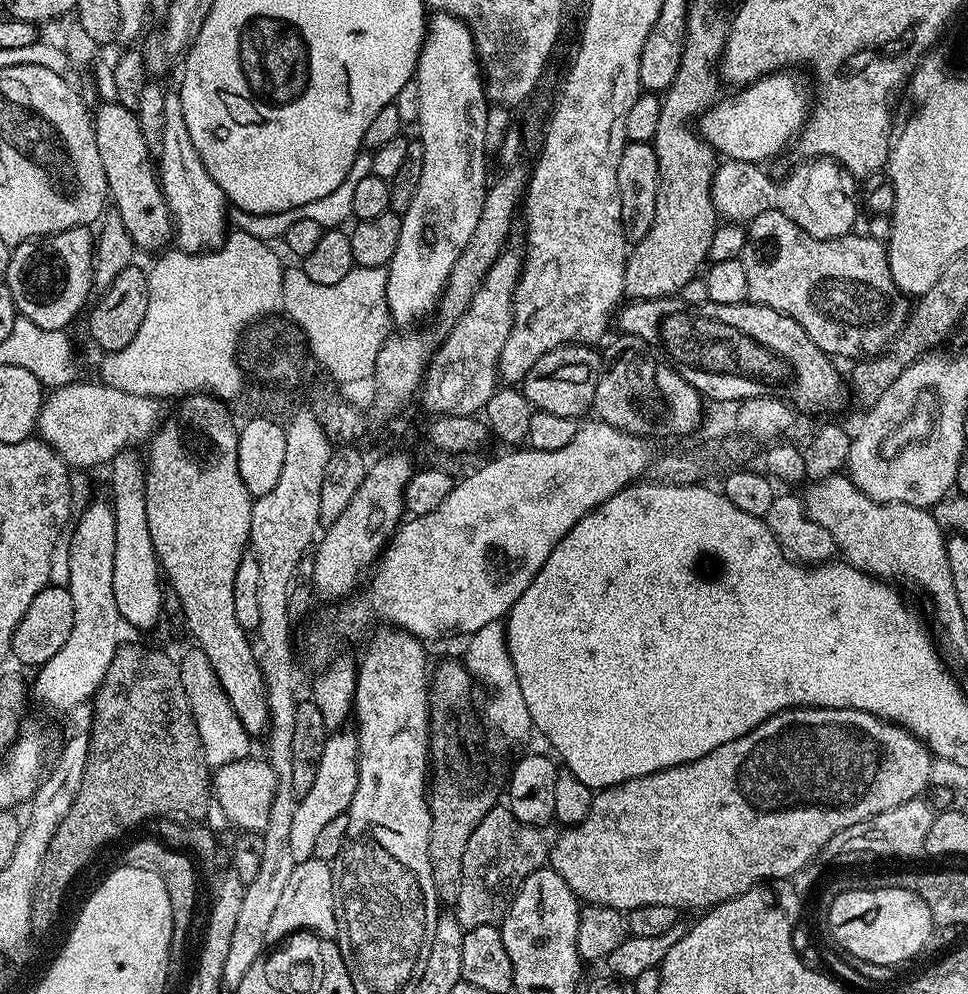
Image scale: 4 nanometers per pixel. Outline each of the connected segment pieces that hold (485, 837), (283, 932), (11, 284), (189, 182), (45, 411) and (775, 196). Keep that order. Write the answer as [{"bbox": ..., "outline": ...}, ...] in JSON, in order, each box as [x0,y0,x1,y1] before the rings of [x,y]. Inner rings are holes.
[{"bbox":[454,806,550,928],"outline":[[[494,806],[483,816],[463,854],[461,889],[454,905],[461,928],[498,926],[503,921],[522,882],[549,863],[550,844],[540,832],[537,825],[518,822],[506,806]]]},{"bbox":[266,858,336,945],"outline":[[[315,858],[296,865],[294,874],[286,882],[278,901],[274,906],[274,915],[270,918],[270,927],[266,929],[268,944],[279,945],[280,941],[294,932],[315,932],[318,936],[335,937],[336,915],[334,914],[334,878],[333,865],[326,860]]]},{"bbox":[2,227,94,330],"outline":[[[91,227],[62,230],[58,234],[38,236],[15,245],[11,249],[8,269],[2,274],[2,280],[8,285],[17,313],[43,330],[67,329],[68,323],[80,311],[85,311],[89,303],[88,295],[93,295],[93,255],[94,232]]]},{"bbox":[158,90,230,253],"outline":[[[168,90],[165,96],[165,117],[163,123],[165,130],[158,147],[158,175],[160,188],[164,191],[164,197],[168,208],[172,211],[172,223],[174,225],[174,244],[181,252],[202,253],[211,252],[218,248],[224,241],[230,228],[230,201],[224,191],[210,178],[202,158],[198,158],[198,150],[194,150],[194,142],[190,142],[190,130],[186,130],[186,114],[182,114],[182,98],[179,91]]]},{"bbox":[38,382,162,470],"outline":[[[75,382],[62,385],[60,388],[51,389],[44,397],[44,405],[40,411],[38,436],[64,459],[65,464],[73,469],[84,470],[80,468],[92,468],[95,464],[104,466],[129,445],[139,446],[138,444],[143,440],[144,443],[151,441],[156,429],[162,423],[160,406],[162,404],[159,399],[130,396],[122,390],[116,390],[113,386],[104,385],[101,382],[94,382],[94,384]]]},{"bbox":[712,158,858,240],"outline":[[[812,158],[807,162],[800,163],[804,164],[798,165],[797,168],[794,169],[793,172],[781,182],[781,184],[779,184],[778,181],[771,180],[771,178],[763,172],[763,167],[757,166],[755,164],[747,164],[741,160],[724,160],[723,163],[717,167],[716,173],[712,176],[712,205],[716,207],[717,217],[723,218],[728,222],[747,222],[753,220],[758,214],[762,214],[765,210],[778,210],[784,214],[786,218],[790,218],[798,226],[802,226],[802,230],[806,230],[806,234],[810,234],[819,240],[833,240],[839,236],[849,235],[849,233],[855,229],[852,227],[854,227],[856,224],[856,188],[858,192],[858,184],[852,173],[845,170],[842,165],[836,163],[836,161],[827,158]]]}]

